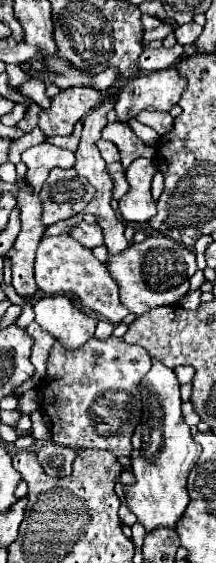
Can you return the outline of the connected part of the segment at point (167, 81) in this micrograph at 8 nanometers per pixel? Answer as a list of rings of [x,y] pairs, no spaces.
[[[176,67],[128,79],[116,99],[118,119],[126,123],[142,109],[170,111],[180,101],[184,85],[186,79],[178,73]]]

